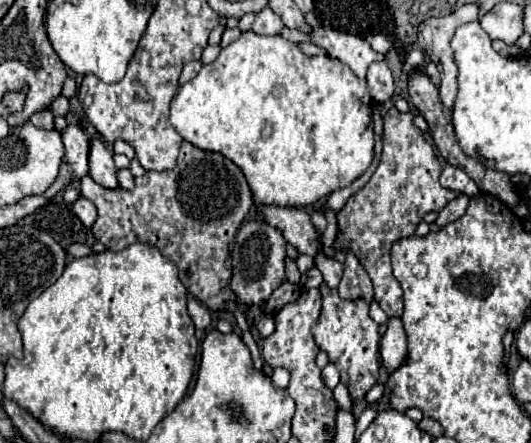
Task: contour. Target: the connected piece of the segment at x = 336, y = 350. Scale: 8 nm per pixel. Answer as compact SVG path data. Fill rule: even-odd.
M325 283L321 291L321 315L313 327L315 343L329 355L329 361L339 369L341 383L349 389L353 401L365 397L379 377L379 325L369 317L369 305L363 299L345 301L337 295L337 289L329 289Z

